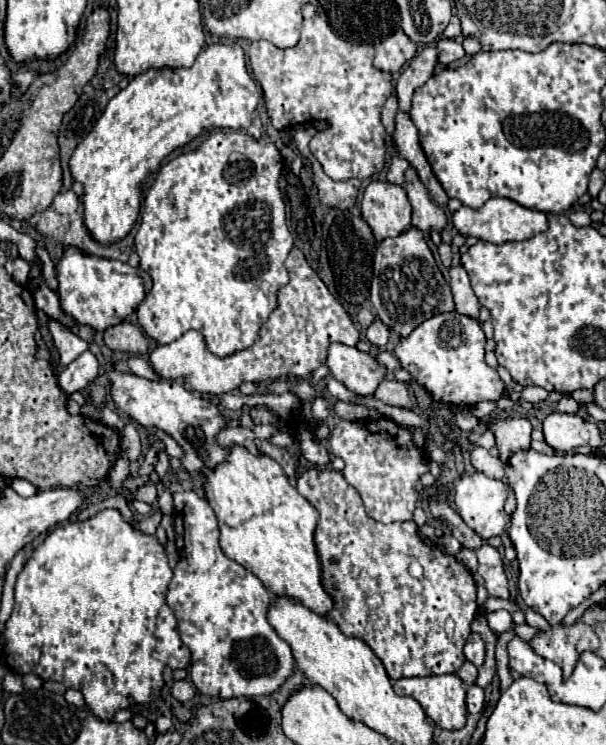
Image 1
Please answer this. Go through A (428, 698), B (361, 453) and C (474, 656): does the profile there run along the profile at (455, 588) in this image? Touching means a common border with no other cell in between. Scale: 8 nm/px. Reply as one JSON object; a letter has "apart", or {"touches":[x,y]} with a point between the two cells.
{"A":{"touches":[424,675]},"B":{"touches":[364,505]},"C":{"touches":[464,645]}}

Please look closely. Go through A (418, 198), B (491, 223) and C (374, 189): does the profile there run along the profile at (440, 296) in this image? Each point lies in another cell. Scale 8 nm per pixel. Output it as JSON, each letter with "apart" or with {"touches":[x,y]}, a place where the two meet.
{"A":{"touches":[419,229]},"B":"apart","C":{"touches":[394,236]}}

